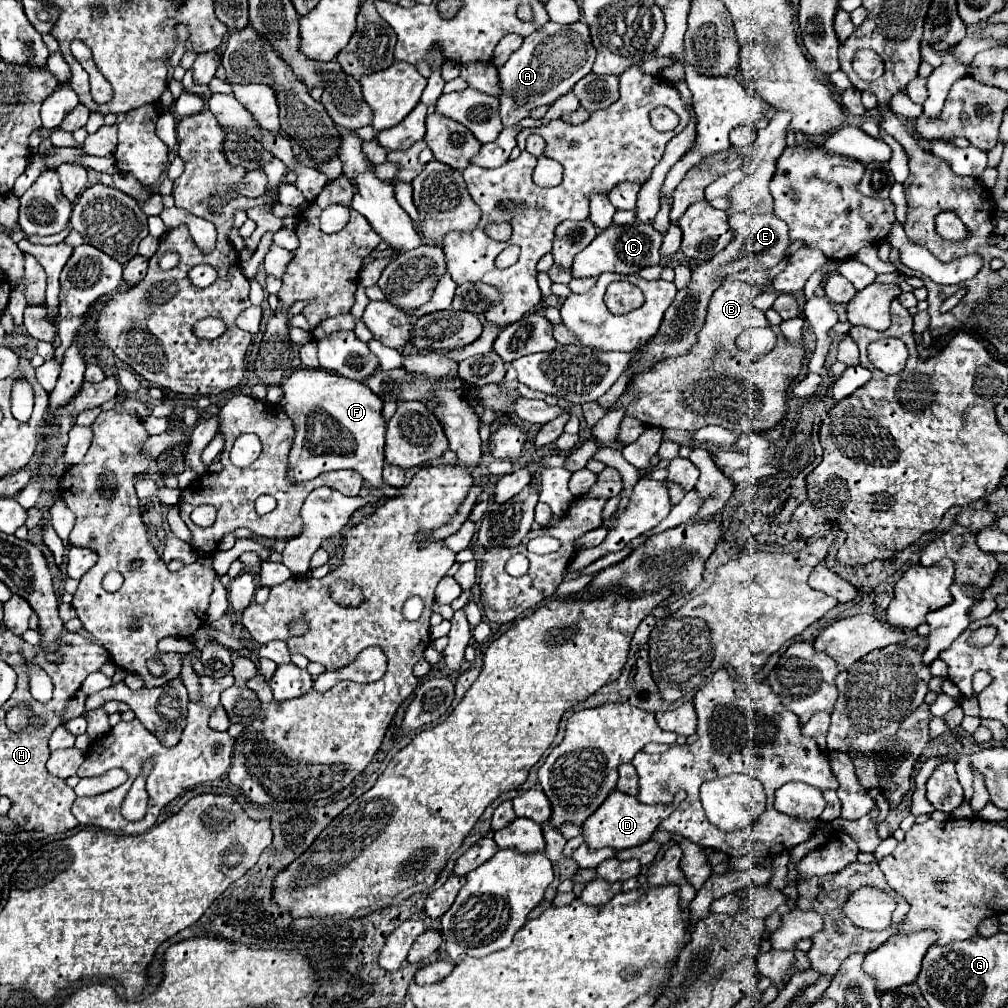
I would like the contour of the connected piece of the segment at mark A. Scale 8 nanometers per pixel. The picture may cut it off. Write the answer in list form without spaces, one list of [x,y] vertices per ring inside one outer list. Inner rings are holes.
[[[547,22],[525,38],[523,46],[511,54],[511,58],[499,66],[499,114],[503,126],[513,126],[527,118],[531,110],[547,104],[551,106],[557,98],[567,94],[583,76],[591,72],[595,60],[595,48],[591,44],[589,28],[585,22],[569,26]]]

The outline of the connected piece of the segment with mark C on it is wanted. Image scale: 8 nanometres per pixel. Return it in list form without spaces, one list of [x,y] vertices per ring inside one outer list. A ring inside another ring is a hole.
[[[611,224],[599,236],[583,250],[579,256],[575,256],[573,262],[573,276],[575,278],[597,278],[603,272],[615,272],[615,274],[639,274],[639,270],[661,264],[661,234],[651,224],[631,224],[631,226],[615,226]]]

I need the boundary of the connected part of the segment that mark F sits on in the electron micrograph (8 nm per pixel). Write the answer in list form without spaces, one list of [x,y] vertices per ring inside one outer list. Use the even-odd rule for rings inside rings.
[[[297,368],[283,386],[285,412],[297,430],[289,454],[289,476],[303,482],[321,472],[353,468],[373,488],[383,488],[381,468],[385,462],[385,420],[381,416],[383,400],[363,382],[347,380],[321,368]]]

